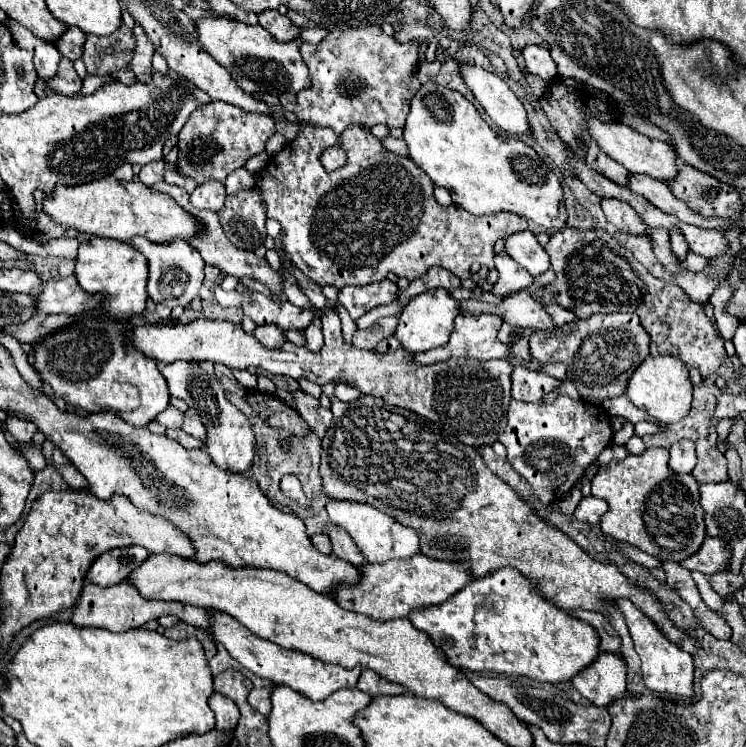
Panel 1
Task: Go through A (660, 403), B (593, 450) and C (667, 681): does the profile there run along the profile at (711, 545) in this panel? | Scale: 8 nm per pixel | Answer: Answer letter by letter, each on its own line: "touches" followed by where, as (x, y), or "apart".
A: apart
B: apart
C: apart

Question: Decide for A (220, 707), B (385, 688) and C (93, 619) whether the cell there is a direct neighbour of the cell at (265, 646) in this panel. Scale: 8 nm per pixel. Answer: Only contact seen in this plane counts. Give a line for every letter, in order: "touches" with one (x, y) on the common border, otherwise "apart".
A: apart
B: touches (358, 677)
C: touches (211, 621)

